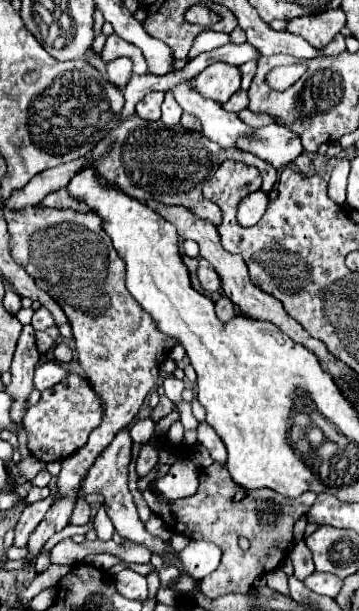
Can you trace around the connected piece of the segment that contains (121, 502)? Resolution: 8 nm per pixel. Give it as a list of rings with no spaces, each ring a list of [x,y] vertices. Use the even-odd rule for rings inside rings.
[[[121,430],[121,432],[115,436],[115,440],[107,446],[107,450],[103,450],[103,452],[97,456],[95,464],[87,470],[85,478],[81,480],[81,488],[79,488],[79,492],[77,492],[77,498],[85,498],[87,494],[93,494],[93,492],[103,494],[103,496],[105,496],[104,503],[105,506],[107,506],[107,514],[115,530],[117,530],[117,534],[119,534],[121,538],[125,538],[125,540],[131,540],[131,542],[135,542],[135,544],[139,544],[139,546],[145,546],[147,550],[151,550],[153,554],[157,554],[157,556],[163,558],[169,544],[167,544],[165,540],[157,538],[157,536],[151,536],[151,534],[145,530],[145,524],[139,520],[137,508],[135,508],[135,504],[133,504],[133,496],[131,496],[129,488],[127,488],[127,472],[129,472],[129,464],[131,464],[131,446],[133,446],[133,440],[131,440],[131,436],[129,436],[129,430]]]

